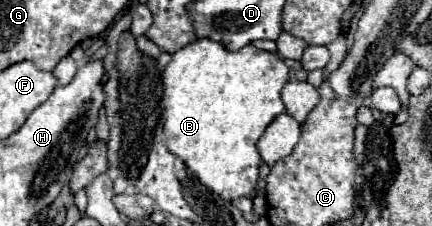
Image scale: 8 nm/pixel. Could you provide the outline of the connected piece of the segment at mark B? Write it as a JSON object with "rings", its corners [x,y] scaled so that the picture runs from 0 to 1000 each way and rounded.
{"rings":[[[461,168],[396,239],[396,274],[377,310],[373,354],[382,398],[377,584],[387,655],[433,726],[433,743],[465,796],[465,814],[502,850],[512,876],[544,885],[558,867],[576,867],[595,814],[604,726],[604,690],[590,637],[623,540],[632,540],[641,504],[660,496],[660,469],[650,451],[650,389],[669,354],[669,301],[660,292],[660,274],[641,239],[600,221],[586,195],[535,230],[512,204],[512,186]]]}

